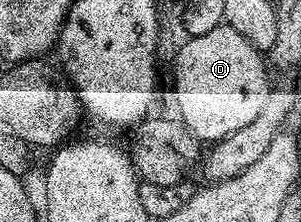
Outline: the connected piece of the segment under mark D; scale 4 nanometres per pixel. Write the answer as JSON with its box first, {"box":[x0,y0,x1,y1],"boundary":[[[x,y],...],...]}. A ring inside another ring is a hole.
{"box":[174,23,272,143],"boundary":[[[225,23],[218,25],[208,35],[190,37],[178,49],[174,57],[174,101],[178,104],[177,116],[183,125],[202,143],[222,141],[228,135],[248,127],[260,111],[264,111],[266,102],[272,96],[270,81],[266,78],[267,62],[262,62],[263,54],[249,45],[244,35],[236,35],[232,27]]]}

